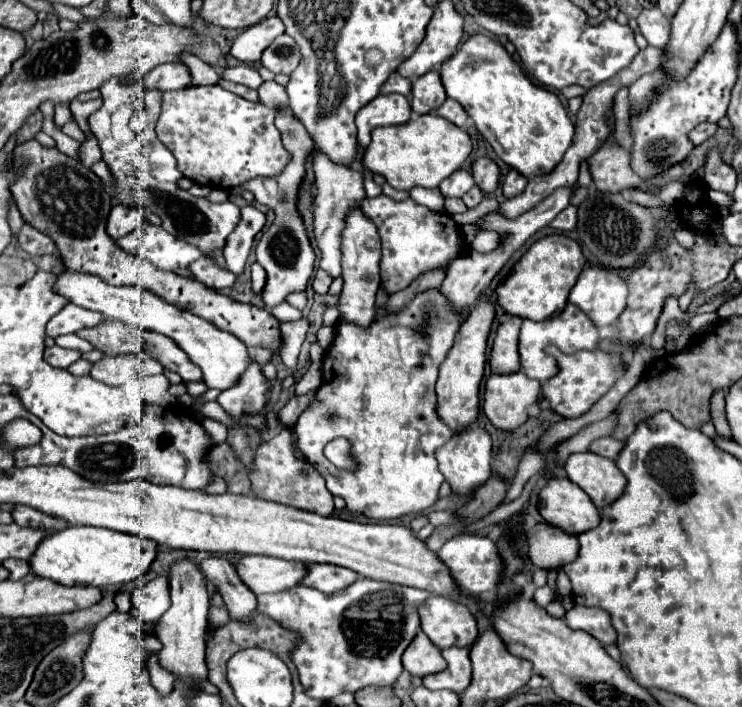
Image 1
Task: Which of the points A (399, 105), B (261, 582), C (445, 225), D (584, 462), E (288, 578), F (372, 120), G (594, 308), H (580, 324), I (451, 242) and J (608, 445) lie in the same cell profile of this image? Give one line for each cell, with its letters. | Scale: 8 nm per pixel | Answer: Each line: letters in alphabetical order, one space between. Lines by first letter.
A F
B E
C I
D
G
H
J

